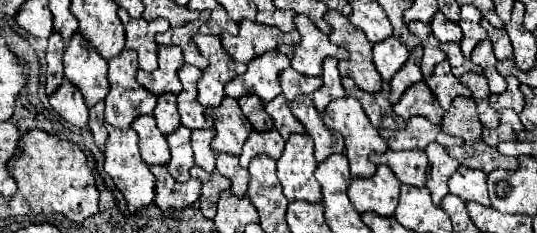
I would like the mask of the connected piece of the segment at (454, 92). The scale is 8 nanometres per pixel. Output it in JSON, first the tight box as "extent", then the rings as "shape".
{"extent":[425,60,471,110],"shape":[[[443,60],[439,66],[435,66],[431,78],[425,78],[425,82],[433,90],[433,94],[437,96],[439,104],[445,110],[449,110],[455,96],[459,96],[459,94],[469,94],[471,96],[471,90],[467,90],[467,86],[463,86],[459,82],[459,78],[455,78],[451,74],[451,68],[447,66],[447,60]]]}

